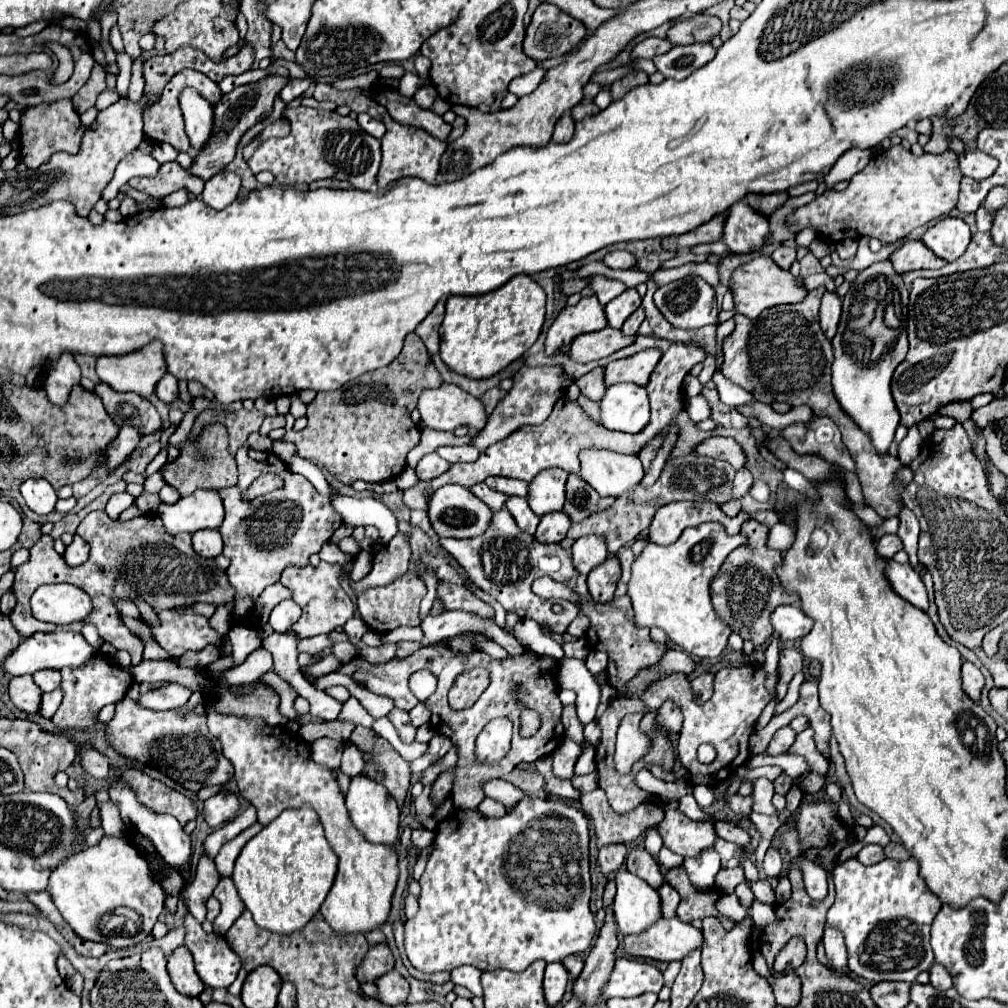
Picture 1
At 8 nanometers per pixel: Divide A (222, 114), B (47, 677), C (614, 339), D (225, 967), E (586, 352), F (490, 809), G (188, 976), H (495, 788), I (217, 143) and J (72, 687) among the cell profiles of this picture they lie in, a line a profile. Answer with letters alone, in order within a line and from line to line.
A I
B
C E
D
F
G
H
J

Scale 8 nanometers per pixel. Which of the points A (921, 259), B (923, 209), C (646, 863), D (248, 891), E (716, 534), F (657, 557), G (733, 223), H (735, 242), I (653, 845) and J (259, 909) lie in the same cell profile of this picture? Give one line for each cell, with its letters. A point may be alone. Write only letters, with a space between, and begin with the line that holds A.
A
B
C
D J
E F
G H
I

